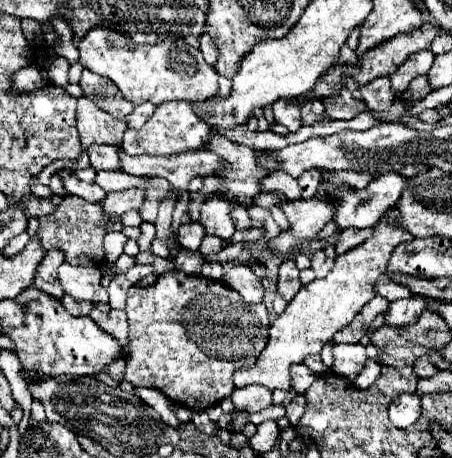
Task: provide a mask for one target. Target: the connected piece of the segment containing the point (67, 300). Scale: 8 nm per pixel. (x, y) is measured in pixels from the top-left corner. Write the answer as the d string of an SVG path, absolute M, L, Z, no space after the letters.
M64 294L64 298L62 298L60 302L64 304L64 308L66 308L72 316L84 316L84 314L88 314L88 310L92 308L92 302L78 302L78 300L74 300L74 298L68 296L68 294Z

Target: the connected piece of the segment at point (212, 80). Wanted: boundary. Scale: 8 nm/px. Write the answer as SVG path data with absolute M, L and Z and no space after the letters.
M100 28L86 34L78 44L80 64L100 76L110 78L132 104L152 102L160 106L166 100L188 100L202 102L218 94L218 74L214 66L206 64L202 52L192 48L186 40L182 42L160 42L160 44L134 44L124 34Z

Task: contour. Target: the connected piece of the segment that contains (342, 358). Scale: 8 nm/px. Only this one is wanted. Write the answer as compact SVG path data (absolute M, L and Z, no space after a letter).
M336 344L332 370L348 380L354 380L366 364L366 348L362 344Z

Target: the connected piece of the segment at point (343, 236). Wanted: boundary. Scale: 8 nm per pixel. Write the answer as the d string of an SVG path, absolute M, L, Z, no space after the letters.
M344 228L344 230L340 230L338 242L336 242L336 254L344 254L348 248L354 248L354 246L362 244L370 236L372 236L372 228L364 228L364 230Z

